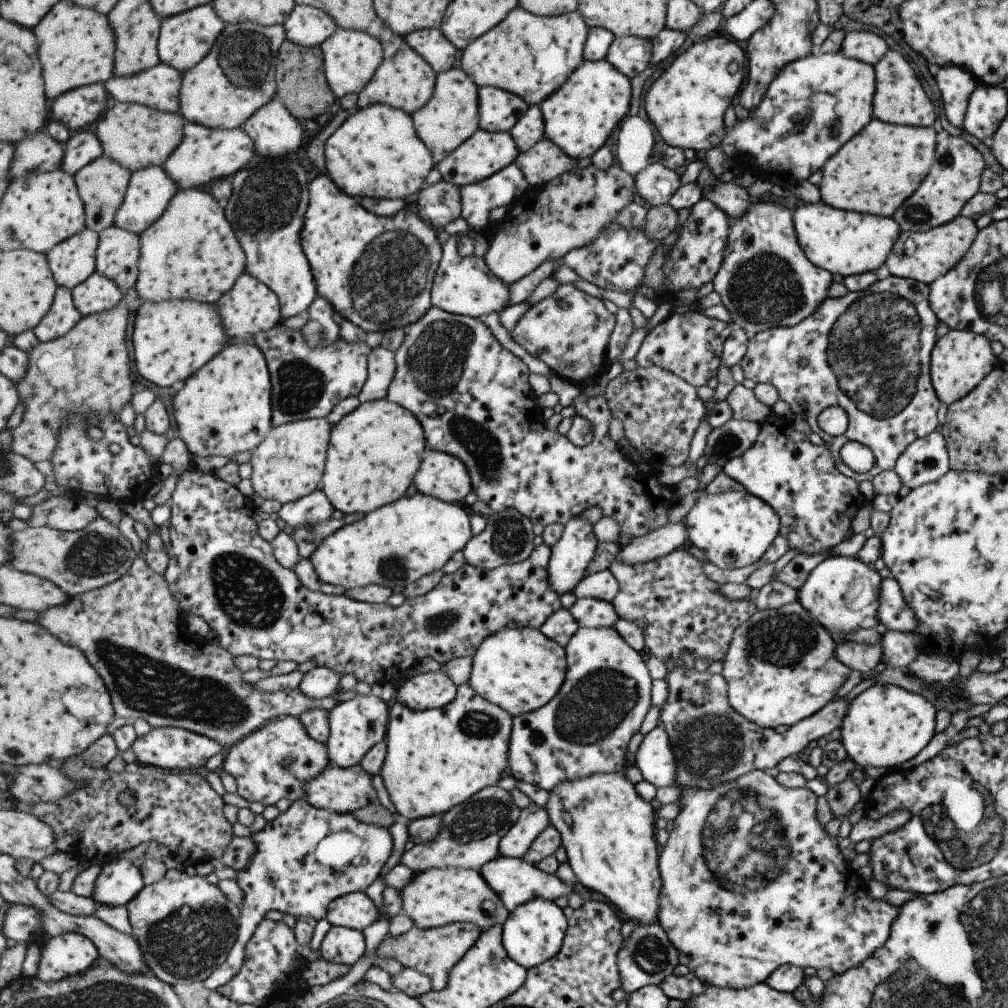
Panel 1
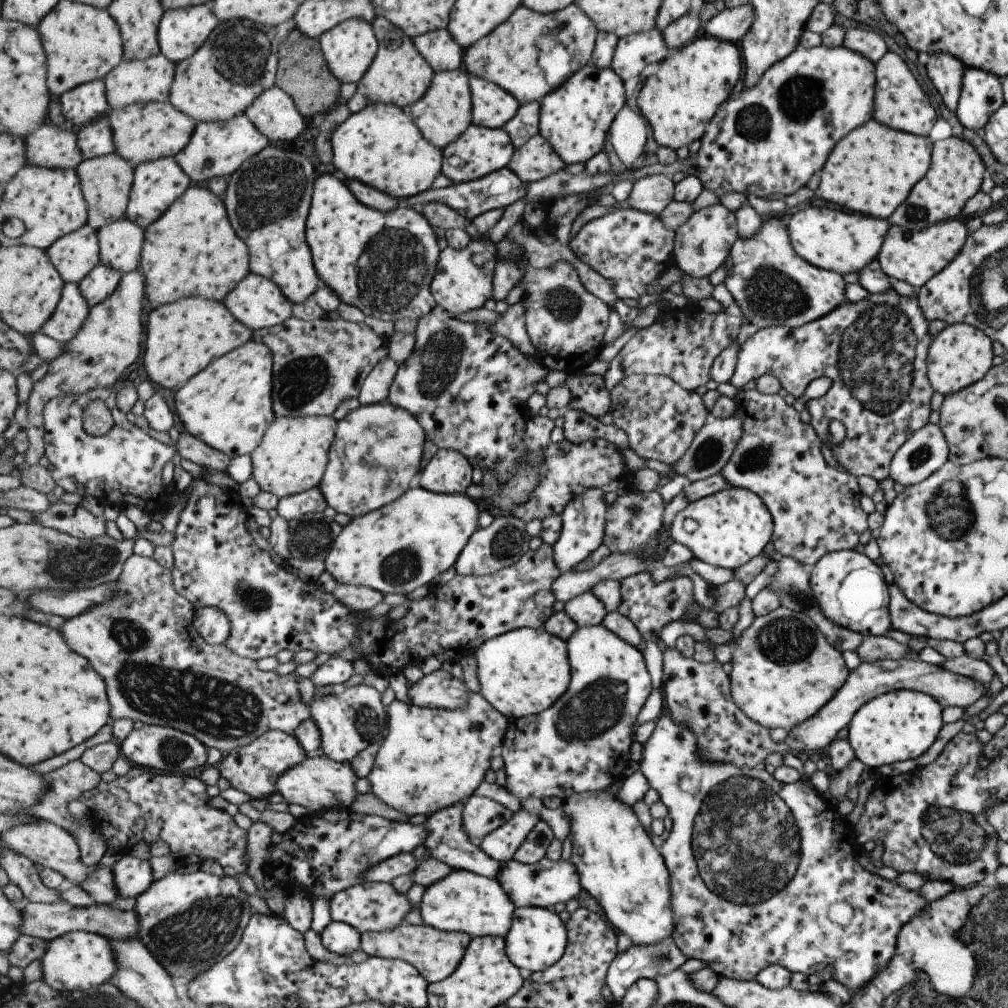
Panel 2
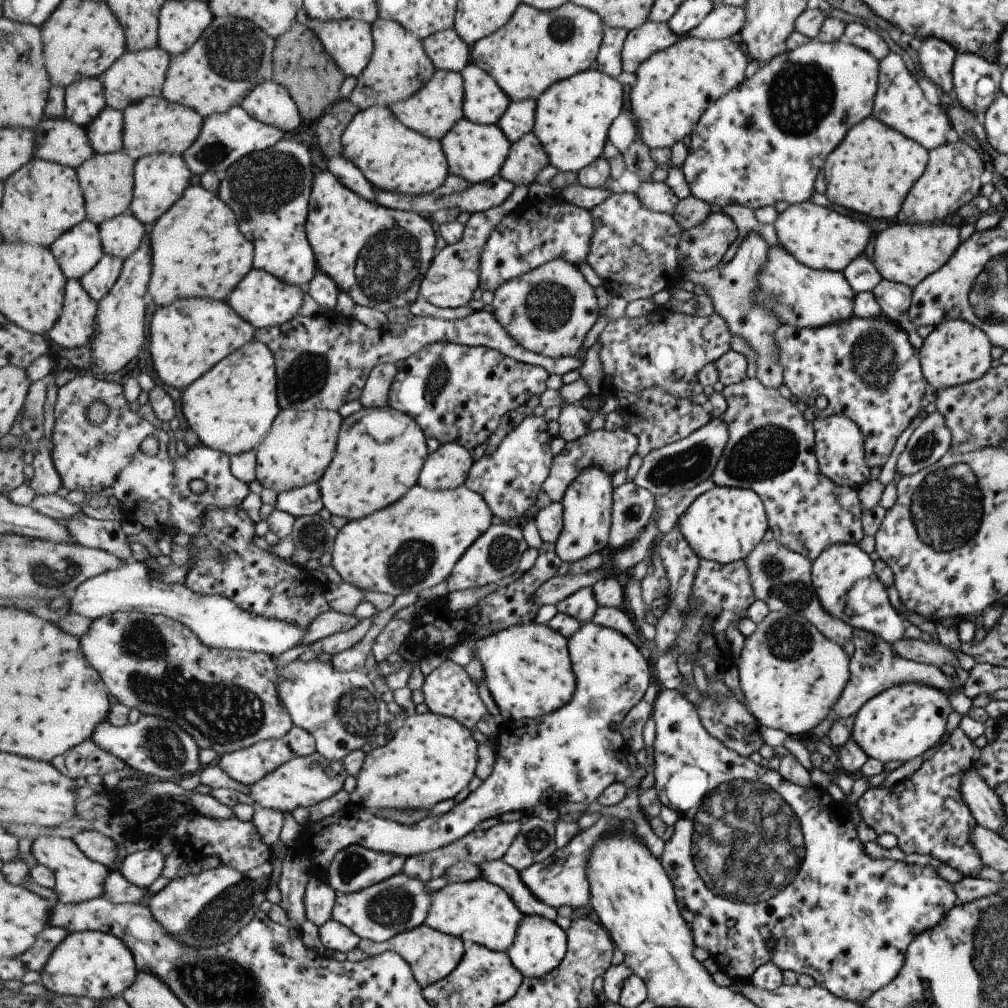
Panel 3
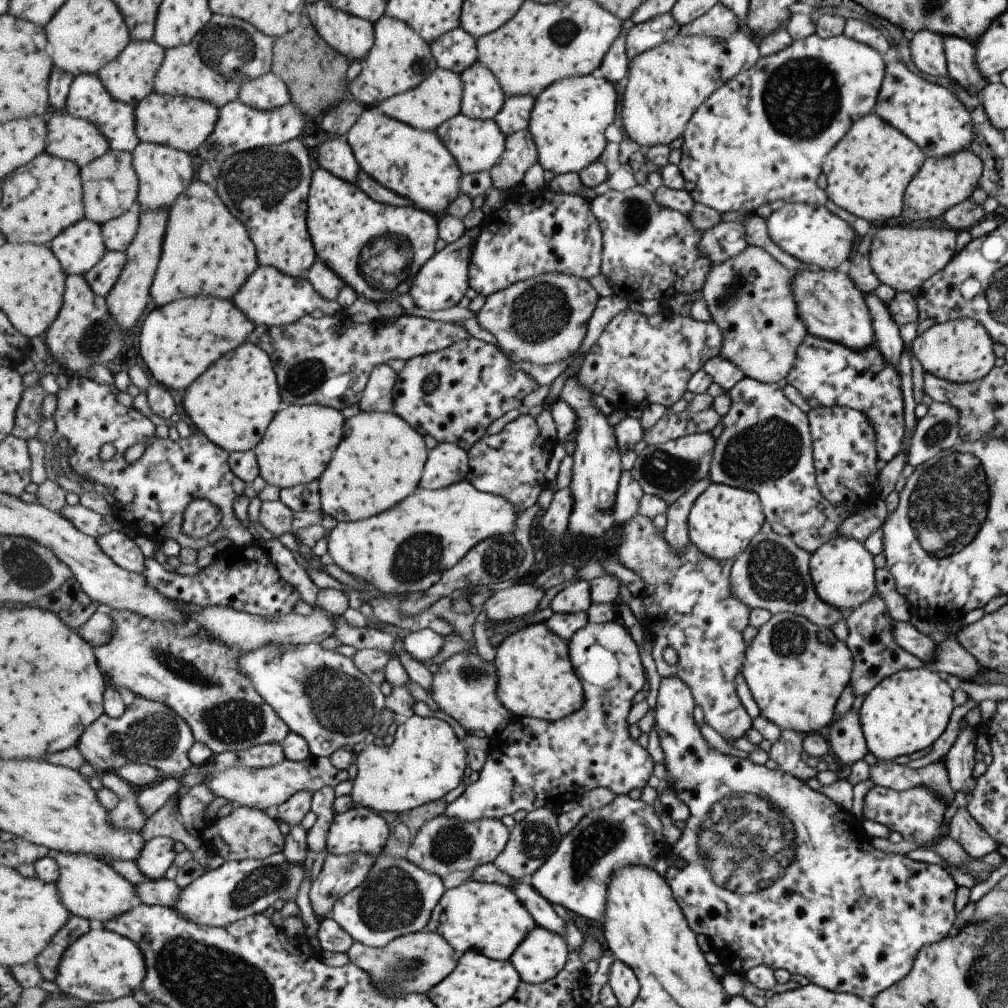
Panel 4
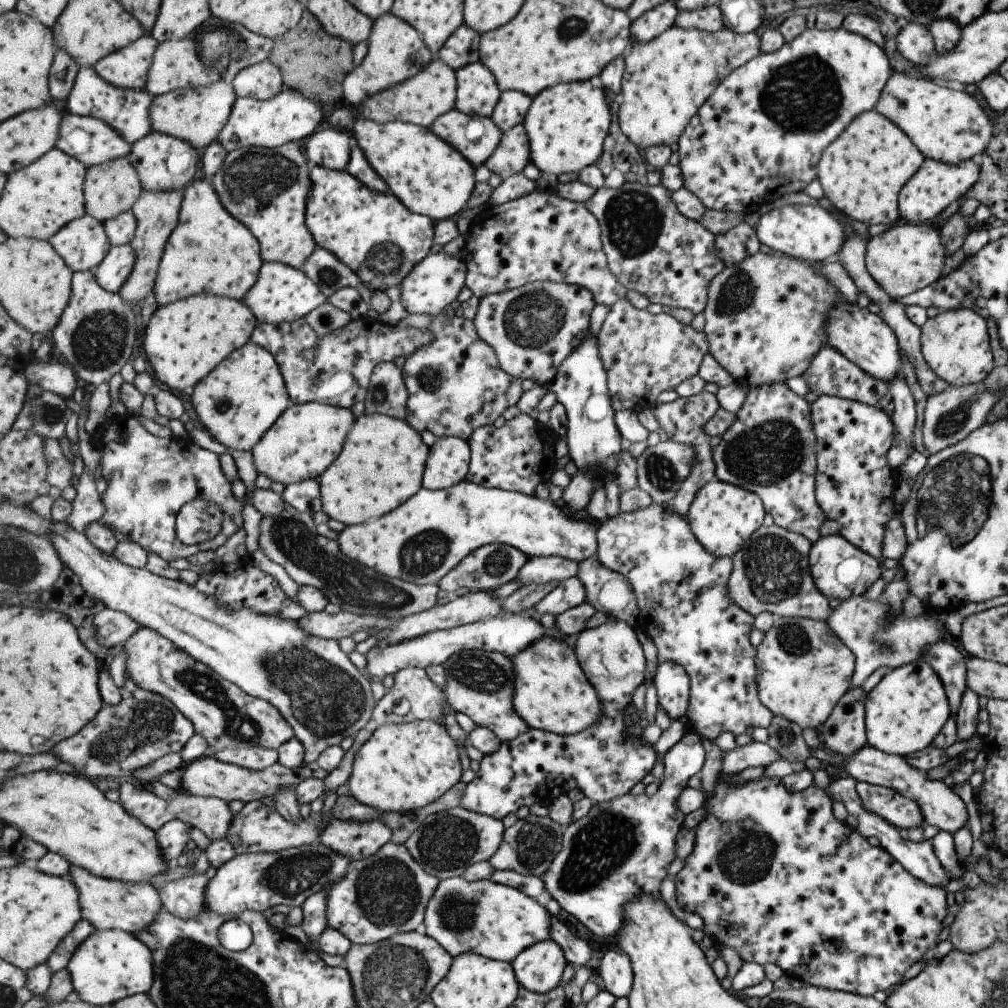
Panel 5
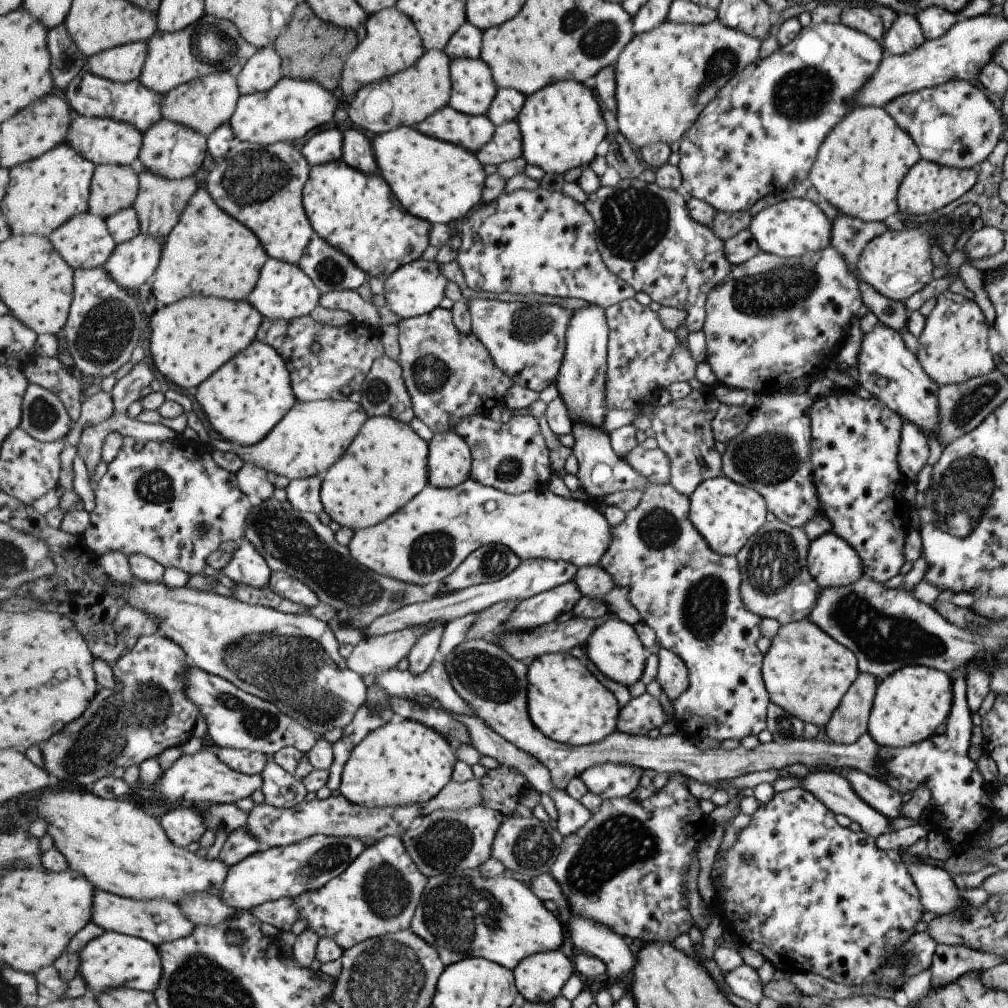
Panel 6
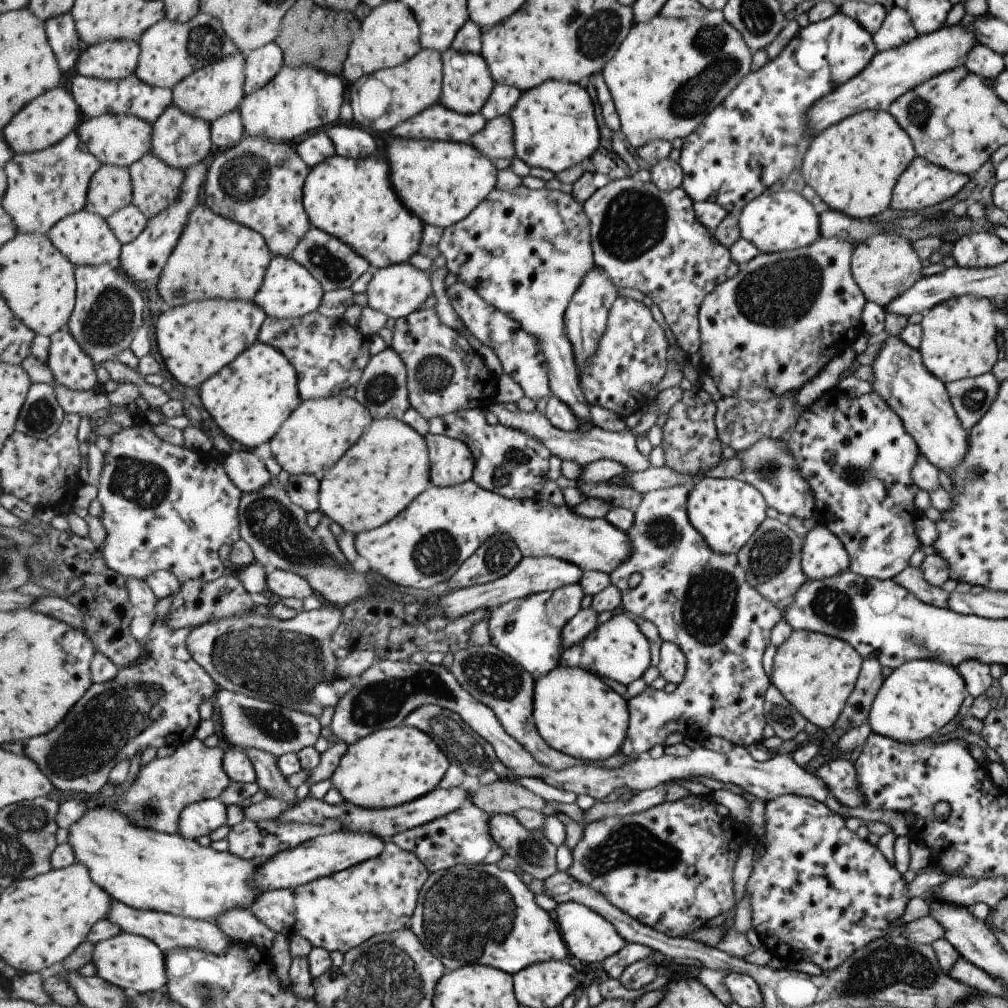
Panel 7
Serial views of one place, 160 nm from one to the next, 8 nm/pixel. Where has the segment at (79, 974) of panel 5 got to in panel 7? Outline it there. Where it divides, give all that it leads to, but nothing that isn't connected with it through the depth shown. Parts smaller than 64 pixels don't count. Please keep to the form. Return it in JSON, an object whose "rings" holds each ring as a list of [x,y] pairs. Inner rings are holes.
{"rings":[[[121,931],[113,938],[95,945],[92,962],[98,975],[128,992],[137,994],[155,993],[168,984],[166,956],[157,943],[147,937]]]}

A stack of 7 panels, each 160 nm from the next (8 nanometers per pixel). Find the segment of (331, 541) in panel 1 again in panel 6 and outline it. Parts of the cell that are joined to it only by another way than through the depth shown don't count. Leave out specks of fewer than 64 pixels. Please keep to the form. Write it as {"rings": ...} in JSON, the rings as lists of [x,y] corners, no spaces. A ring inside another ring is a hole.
{"rings":[[[472,478],[462,485],[448,489],[429,483],[427,488],[404,508],[405,510],[398,510],[393,516],[375,526],[354,531],[348,547],[353,558],[367,568],[419,586],[425,586],[429,582],[440,583],[459,569],[472,552],[491,543],[510,548],[523,561],[551,559],[573,563],[579,569],[599,565],[612,544],[612,526],[599,507],[587,504],[576,495],[567,499],[556,496],[546,489],[509,494]]]}

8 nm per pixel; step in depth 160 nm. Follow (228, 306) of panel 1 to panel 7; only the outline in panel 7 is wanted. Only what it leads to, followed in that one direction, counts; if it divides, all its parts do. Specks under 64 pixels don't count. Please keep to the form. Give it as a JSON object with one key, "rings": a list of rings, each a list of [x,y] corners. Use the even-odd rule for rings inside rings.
{"rings":[[[278,256],[268,266],[264,285],[257,293],[254,302],[268,314],[278,319],[297,318],[314,313],[320,309],[324,300],[324,286],[314,274],[292,257]]]}

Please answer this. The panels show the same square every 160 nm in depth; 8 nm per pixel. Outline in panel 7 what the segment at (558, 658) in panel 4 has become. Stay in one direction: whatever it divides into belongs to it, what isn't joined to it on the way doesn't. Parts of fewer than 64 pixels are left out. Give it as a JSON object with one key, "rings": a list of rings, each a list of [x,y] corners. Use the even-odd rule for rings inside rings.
{"rings":[[[561,666],[553,669],[540,679],[536,679],[534,717],[536,725],[543,738],[557,750],[571,756],[586,760],[586,762],[607,761],[615,753],[621,752],[628,738],[628,728],[631,722],[628,700],[609,688],[601,678],[591,674],[587,669]]]}

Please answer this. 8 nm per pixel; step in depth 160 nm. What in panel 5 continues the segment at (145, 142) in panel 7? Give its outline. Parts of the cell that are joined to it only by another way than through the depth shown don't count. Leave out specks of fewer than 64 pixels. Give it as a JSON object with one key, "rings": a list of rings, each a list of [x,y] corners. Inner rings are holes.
{"rings":[[[65,111],[64,122],[60,128],[60,140],[56,147],[73,155],[73,158],[82,162],[87,168],[100,165],[110,160],[127,157],[132,152],[133,144],[127,142],[115,128],[104,120],[94,116],[76,115]]]}

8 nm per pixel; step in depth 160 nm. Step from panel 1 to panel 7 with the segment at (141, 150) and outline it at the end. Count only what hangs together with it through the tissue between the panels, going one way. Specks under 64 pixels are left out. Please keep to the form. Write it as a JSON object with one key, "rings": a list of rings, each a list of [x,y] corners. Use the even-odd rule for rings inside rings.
{"rings":[[[239,52],[236,55],[223,58],[218,63],[196,70],[184,81],[173,88],[173,102],[189,115],[212,123],[225,114],[233,112],[241,106],[247,95],[244,89],[247,72],[247,56]]]}

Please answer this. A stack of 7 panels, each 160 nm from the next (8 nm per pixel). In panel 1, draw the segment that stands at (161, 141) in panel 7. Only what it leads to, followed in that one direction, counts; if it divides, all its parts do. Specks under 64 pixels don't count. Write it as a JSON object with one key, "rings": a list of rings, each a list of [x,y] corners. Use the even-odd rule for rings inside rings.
{"rings":[[[152,166],[135,171],[129,183],[124,204],[117,211],[114,224],[129,232],[142,234],[159,221],[178,192],[180,190],[177,182],[167,174],[163,167]]]}

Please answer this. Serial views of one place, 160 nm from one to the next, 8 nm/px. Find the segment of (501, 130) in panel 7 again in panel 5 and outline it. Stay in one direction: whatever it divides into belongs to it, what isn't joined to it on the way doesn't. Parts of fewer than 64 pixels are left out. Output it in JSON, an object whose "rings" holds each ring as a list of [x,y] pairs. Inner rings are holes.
{"rings":[[[523,124],[504,132],[496,152],[484,165],[505,180],[523,172],[525,166],[531,162],[530,138]]]}

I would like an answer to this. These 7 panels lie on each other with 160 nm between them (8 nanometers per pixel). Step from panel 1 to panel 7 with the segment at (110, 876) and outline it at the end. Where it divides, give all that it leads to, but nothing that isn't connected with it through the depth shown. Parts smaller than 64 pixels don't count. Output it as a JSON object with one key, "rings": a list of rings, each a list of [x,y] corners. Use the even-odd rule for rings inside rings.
{"rings":[[[207,799],[189,805],[181,813],[178,833],[186,839],[201,838],[227,825],[227,805],[223,800]]]}

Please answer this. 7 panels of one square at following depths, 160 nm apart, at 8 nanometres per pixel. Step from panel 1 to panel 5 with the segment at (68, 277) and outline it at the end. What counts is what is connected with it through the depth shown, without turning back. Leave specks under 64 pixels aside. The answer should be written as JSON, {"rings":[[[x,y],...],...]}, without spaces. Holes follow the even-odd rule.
{"rings":[[[87,214],[65,225],[49,241],[74,273],[94,271],[112,249],[104,223]]]}

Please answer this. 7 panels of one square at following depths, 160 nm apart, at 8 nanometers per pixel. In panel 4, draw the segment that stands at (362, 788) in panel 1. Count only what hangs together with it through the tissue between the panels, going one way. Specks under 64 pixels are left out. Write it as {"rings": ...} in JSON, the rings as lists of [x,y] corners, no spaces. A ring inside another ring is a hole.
{"rings":[[[313,754],[307,760],[304,761],[294,761],[289,758],[286,758],[283,762],[280,762],[278,765],[252,769],[249,767],[231,767],[229,770],[221,771],[215,766],[206,767],[207,778],[203,782],[206,785],[209,785],[219,797],[225,797],[228,801],[235,805],[241,807],[255,807],[256,809],[261,809],[266,812],[274,812],[278,807],[287,802],[292,796],[295,796],[297,793],[307,791],[311,794],[319,792],[322,788],[325,787],[334,787],[341,782],[345,782],[349,778],[349,774],[346,771],[339,770],[333,763],[330,757],[318,757]]]}

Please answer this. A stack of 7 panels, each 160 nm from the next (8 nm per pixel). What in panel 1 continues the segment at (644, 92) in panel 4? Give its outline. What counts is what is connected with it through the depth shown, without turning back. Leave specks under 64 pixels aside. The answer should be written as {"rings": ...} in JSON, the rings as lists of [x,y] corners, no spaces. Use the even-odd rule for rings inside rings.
{"rings":[[[721,32],[711,35],[695,45],[689,44],[664,67],[663,74],[647,92],[645,109],[649,122],[667,145],[682,150],[693,149],[696,153],[720,145],[721,138],[723,138],[723,112],[727,112],[727,108],[730,108],[731,98],[739,92],[747,68],[748,62],[745,60],[743,50],[731,38],[721,36]],[[729,64],[735,64],[735,72],[729,72]]]}

